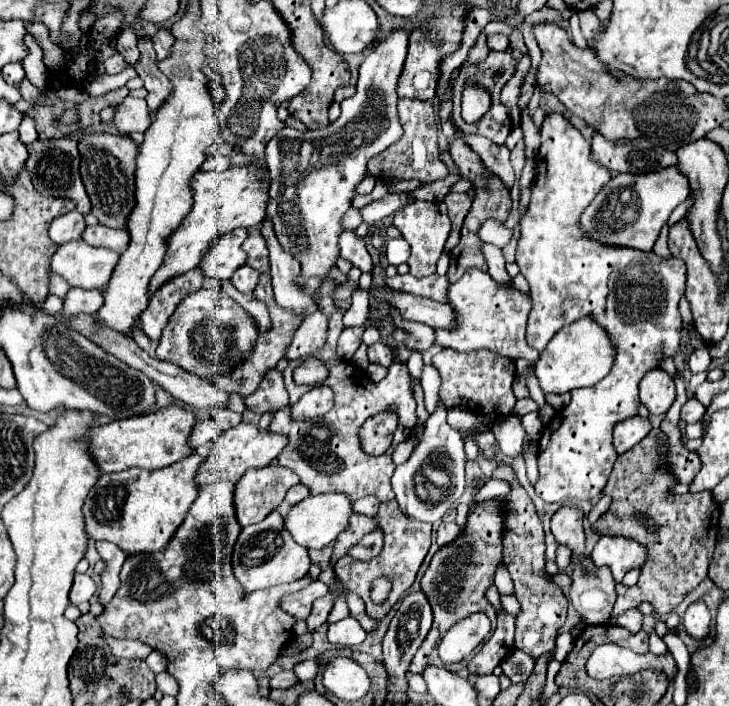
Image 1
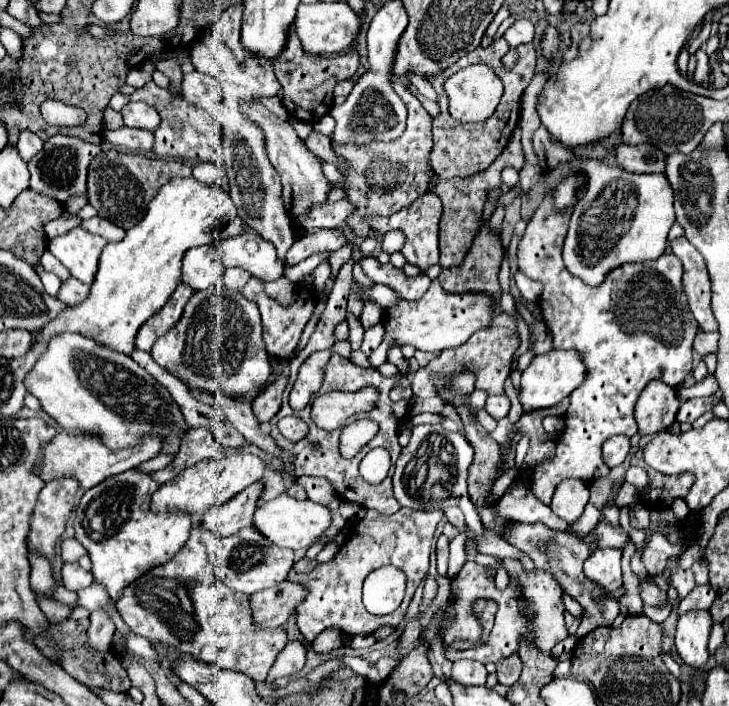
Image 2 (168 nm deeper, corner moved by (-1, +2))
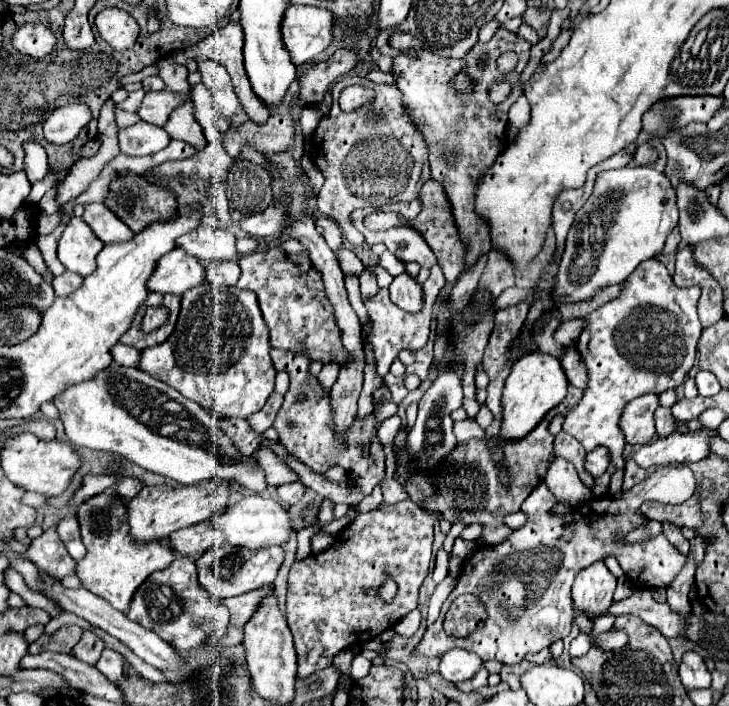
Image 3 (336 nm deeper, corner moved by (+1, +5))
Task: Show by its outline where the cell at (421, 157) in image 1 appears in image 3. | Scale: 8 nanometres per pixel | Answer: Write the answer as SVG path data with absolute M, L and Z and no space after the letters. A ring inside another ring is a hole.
M343 76L331 88L331 110L319 120L311 138L311 160L325 176L325 184L317 196L317 208L323 216L341 226L343 236L361 246L365 238L355 230L349 216L357 208L381 208L389 202L409 202L419 196L421 184L429 180L427 144L413 126L407 110L401 104L401 92L395 86L373 84L361 76ZM351 84L373 88L377 100L372 107L362 106L357 112L345 114L339 110L339 92Z

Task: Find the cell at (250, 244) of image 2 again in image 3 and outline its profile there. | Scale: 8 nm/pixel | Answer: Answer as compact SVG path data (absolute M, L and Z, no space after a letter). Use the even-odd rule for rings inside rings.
M199 226L185 236L179 236L177 248L185 250L189 256L195 256L203 262L211 260L233 260L237 238L227 230L213 226Z

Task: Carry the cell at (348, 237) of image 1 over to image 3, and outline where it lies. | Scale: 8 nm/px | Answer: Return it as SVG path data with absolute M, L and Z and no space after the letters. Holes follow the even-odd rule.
M401 274L391 282L389 294L393 304L405 312L419 312L423 308L421 284L407 274Z

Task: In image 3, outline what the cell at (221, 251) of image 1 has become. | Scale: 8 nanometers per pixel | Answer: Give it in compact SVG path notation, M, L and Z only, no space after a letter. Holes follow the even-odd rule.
M173 248L157 262L153 278L149 278L149 292L159 294L183 294L189 288L195 288L203 280L203 266L197 258L187 256L181 248Z

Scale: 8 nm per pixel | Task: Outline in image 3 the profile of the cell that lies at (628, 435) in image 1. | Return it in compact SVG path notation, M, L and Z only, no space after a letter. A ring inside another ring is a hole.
M595 448L593 452L589 452L587 456L585 456L585 470L593 476L593 478L597 478L597 476L601 476L605 470L607 470L607 466L609 466L609 450L607 448Z

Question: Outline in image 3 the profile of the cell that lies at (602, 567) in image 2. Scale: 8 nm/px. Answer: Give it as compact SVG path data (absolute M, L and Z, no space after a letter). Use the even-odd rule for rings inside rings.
M603 562L591 564L581 570L573 582L573 616L585 614L587 618L603 616L613 602L615 592L615 576L607 570Z

